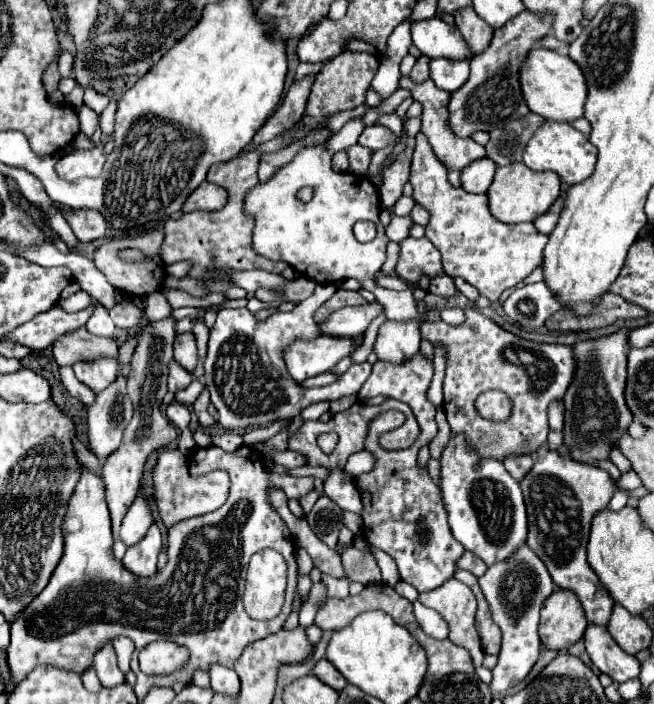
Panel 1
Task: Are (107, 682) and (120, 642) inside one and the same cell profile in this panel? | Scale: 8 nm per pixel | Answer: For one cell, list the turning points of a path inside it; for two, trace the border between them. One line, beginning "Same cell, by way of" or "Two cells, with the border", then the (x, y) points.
Two cells, with the border (111, 642), (114, 652), (117, 656), (118, 668), (120, 668), (120, 670), (125, 675)

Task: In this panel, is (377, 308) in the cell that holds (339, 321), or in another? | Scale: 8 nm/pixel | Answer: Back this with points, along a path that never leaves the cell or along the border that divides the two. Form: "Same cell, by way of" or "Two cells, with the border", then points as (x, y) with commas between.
Same cell, by way of (361, 311)

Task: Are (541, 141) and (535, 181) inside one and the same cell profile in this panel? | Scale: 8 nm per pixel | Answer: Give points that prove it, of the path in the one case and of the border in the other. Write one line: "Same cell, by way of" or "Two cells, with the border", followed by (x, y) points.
Two cells, with the border (523, 163), (526, 164), (526, 166), (528, 166), (530, 170), (556, 172), (556, 174), (560, 176), (561, 181), (563, 183)

